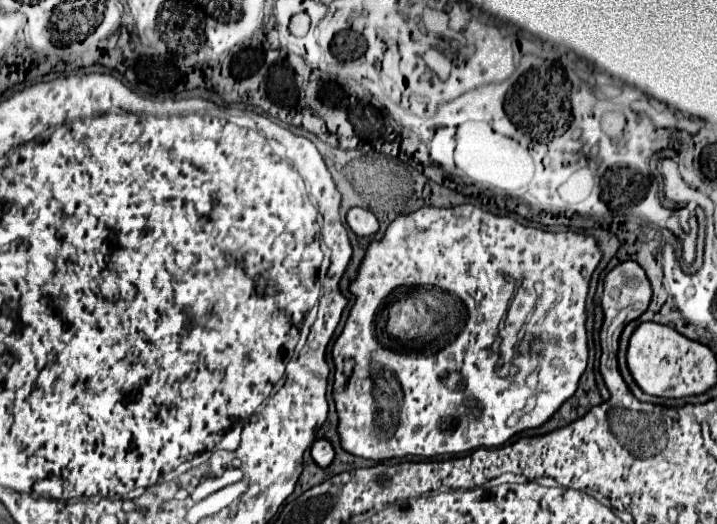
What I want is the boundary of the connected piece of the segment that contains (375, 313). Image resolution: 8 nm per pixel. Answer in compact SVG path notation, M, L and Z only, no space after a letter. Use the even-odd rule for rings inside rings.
M460 205L454 209L422 207L410 215L400 215L390 223L384 239L370 243L358 277L350 285L356 303L332 349L336 363L332 395L340 417L338 431L342 447L352 455L374 461L404 455L436 457L474 451L478 447L500 447L512 435L540 427L570 395L574 395L578 379L586 369L588 345L582 297L586 299L588 283L600 257L596 239L587 234L571 230L555 233L524 226L512 217L498 217L472 205ZM508 279L514 279L516 285L526 285L528 299L534 299L534 306L526 306L526 317L510 317L506 309L500 313L500 301L496 301L498 293L512 297L508 291ZM434 287L454 293L466 307L468 319L458 337L444 347L440 347L440 339L428 339L428 335L412 341L400 337L392 339L392 333L386 333L388 307L398 299L410 299L408 291L412 293L412 289L424 293ZM504 317L510 317L510 321L522 321L522 329L526 328L524 353L512 353L512 357L508 357L504 328L500 333ZM530 371L538 371L534 389L526 387ZM530 401L532 411L526 407Z

